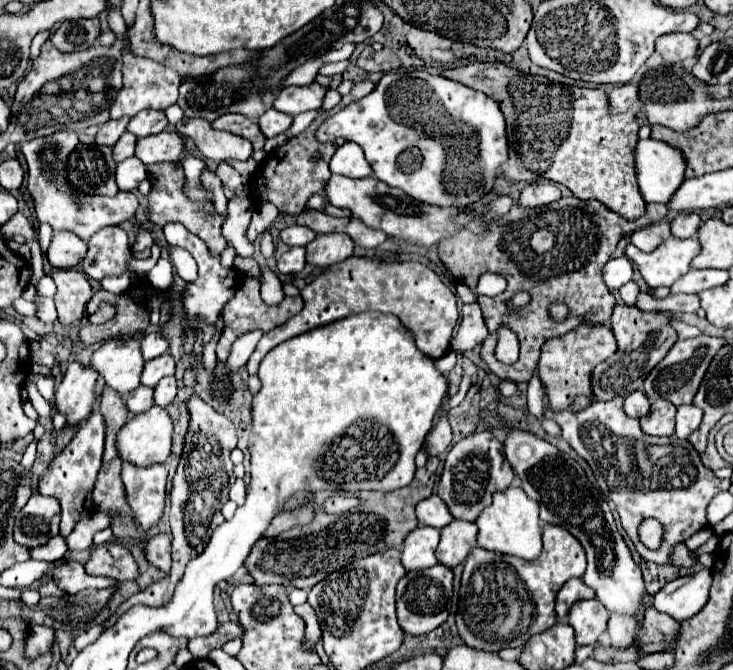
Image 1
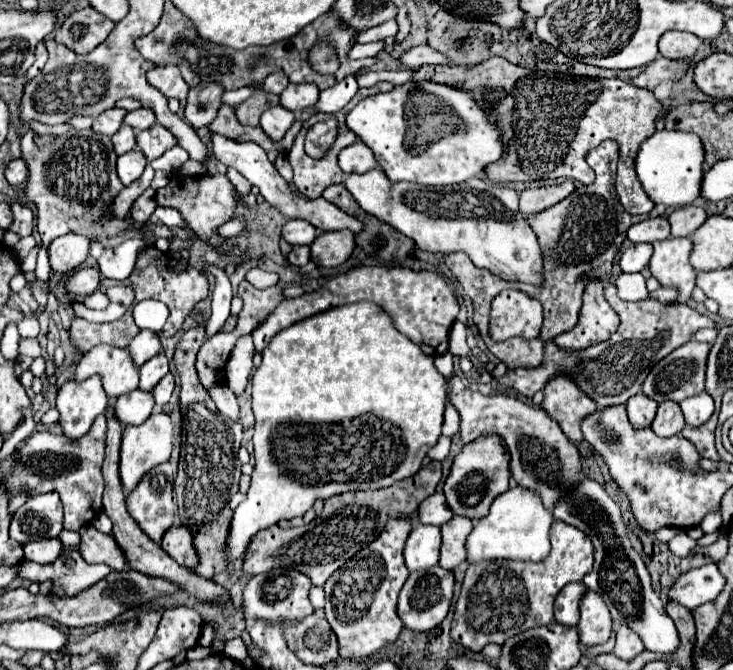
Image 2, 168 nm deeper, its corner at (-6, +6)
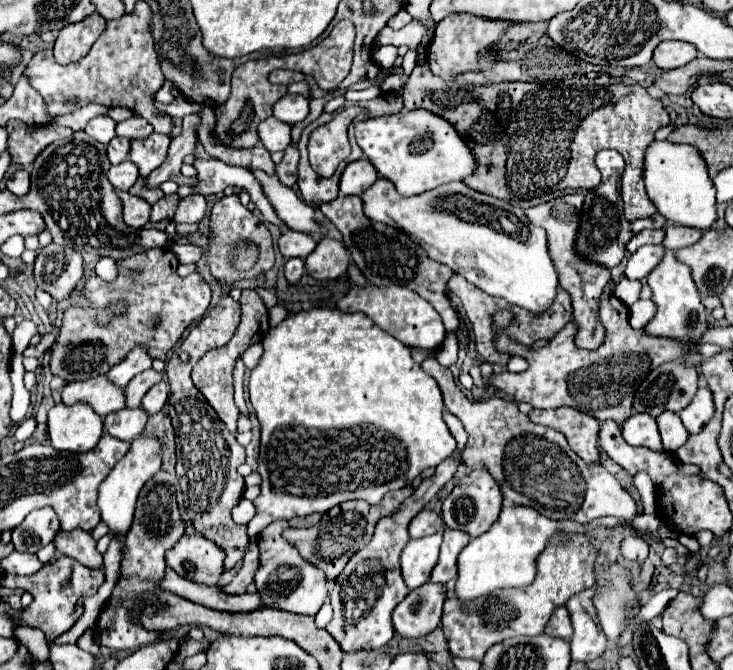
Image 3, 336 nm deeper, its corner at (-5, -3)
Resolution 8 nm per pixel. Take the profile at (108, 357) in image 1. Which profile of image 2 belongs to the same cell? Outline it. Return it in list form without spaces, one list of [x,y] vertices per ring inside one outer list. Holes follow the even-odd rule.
[[[96,347],[96,351],[88,351],[88,355],[84,355],[76,365],[74,379],[84,381],[92,375],[100,375],[110,399],[138,389],[138,367],[132,367],[126,349]]]

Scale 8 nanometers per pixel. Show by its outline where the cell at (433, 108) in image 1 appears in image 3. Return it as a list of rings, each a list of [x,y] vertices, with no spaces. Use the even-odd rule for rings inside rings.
[[[425,108],[403,110],[395,116],[369,116],[355,124],[355,138],[379,176],[391,180],[403,196],[415,196],[447,182],[465,180],[475,172],[475,154],[455,132],[455,126]]]

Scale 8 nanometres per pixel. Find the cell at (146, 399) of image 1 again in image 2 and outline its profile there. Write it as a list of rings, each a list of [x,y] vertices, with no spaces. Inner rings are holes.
[[[136,389],[116,399],[114,415],[122,425],[140,425],[152,415],[152,409],[154,409],[152,393]]]

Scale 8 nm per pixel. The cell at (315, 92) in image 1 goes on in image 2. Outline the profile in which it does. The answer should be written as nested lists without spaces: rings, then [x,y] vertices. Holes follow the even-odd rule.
[[[290,83],[280,95],[280,105],[294,113],[316,105],[316,101],[318,101],[318,87],[310,83],[300,83],[300,85]]]

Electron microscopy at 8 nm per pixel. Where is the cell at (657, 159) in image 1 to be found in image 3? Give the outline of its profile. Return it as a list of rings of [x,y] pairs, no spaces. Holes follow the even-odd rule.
[[[655,140],[645,152],[643,172],[645,172],[643,180],[645,180],[645,190],[649,194],[649,200],[667,220],[699,230],[709,230],[715,224],[717,220],[715,186],[695,146]]]

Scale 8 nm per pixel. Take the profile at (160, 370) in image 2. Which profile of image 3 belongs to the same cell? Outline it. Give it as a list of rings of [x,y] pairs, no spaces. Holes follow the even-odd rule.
[[[153,368],[137,374],[137,376],[131,380],[131,384],[127,384],[127,388],[125,388],[125,390],[127,390],[127,392],[125,392],[125,394],[127,394],[127,406],[129,406],[129,408],[139,408],[143,396],[147,394],[147,390],[149,390],[151,386],[159,384],[161,380],[163,380],[163,372],[157,372],[157,370],[153,370]]]

